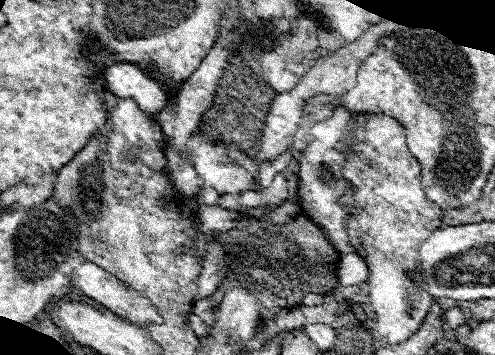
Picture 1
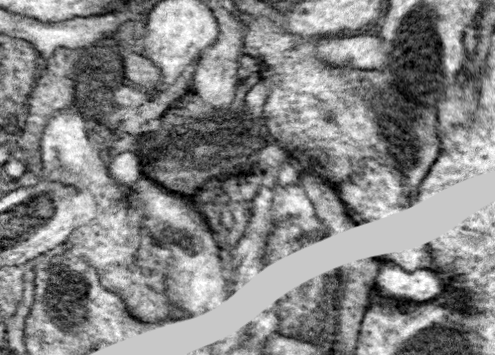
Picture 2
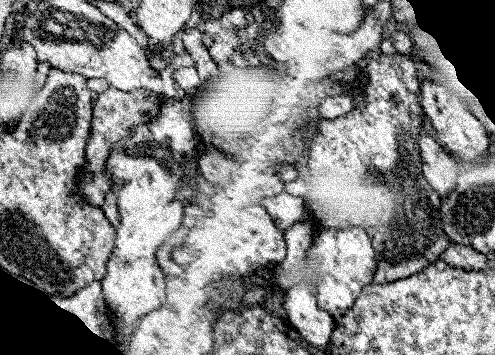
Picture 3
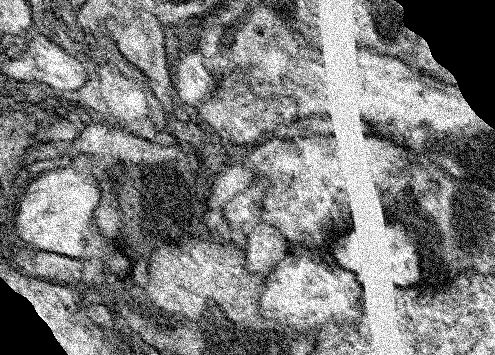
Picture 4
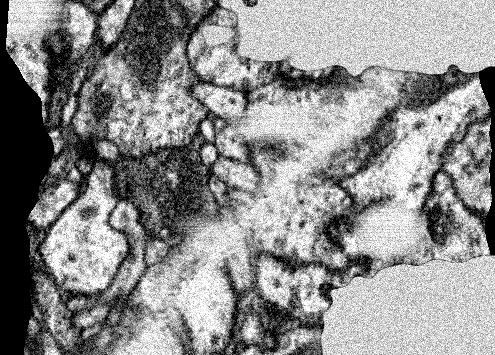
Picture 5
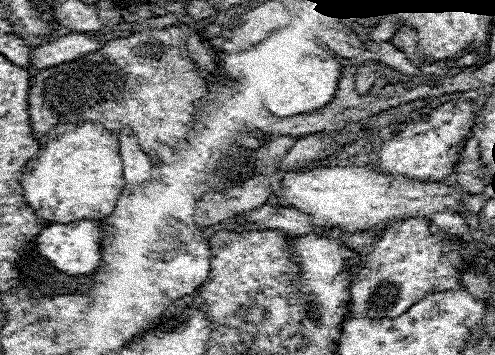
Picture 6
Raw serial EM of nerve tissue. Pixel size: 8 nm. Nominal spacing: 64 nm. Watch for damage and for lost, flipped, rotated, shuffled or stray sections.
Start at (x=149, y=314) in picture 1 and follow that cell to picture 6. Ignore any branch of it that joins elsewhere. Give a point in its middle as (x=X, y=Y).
(x=63, y=48)

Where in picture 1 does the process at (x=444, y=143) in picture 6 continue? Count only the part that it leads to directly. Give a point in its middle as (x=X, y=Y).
(x=389, y=213)

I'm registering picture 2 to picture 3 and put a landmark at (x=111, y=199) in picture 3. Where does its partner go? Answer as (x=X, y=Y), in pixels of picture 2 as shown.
(x=165, y=303)

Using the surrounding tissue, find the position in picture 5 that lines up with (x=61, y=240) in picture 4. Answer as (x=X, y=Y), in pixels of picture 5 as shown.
(x=68, y=227)

